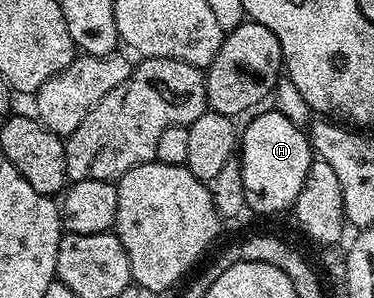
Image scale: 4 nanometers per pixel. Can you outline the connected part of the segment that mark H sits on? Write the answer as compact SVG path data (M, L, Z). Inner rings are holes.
M276 110L258 111L239 136L239 159L248 211L288 213L303 190L303 178L315 158L309 137Z

